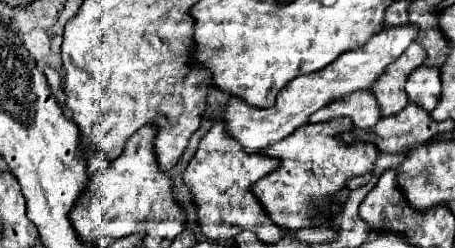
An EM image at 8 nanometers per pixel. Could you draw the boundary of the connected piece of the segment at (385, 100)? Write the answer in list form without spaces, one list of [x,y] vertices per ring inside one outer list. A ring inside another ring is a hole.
[[[418,42],[410,44],[406,54],[402,54],[394,64],[390,64],[386,68],[386,72],[378,78],[378,82],[374,82],[374,86],[370,88],[380,104],[382,116],[392,116],[398,114],[406,104],[406,78],[410,76],[412,70],[422,66],[422,58],[426,58],[426,50],[422,50],[422,46],[418,46]]]

